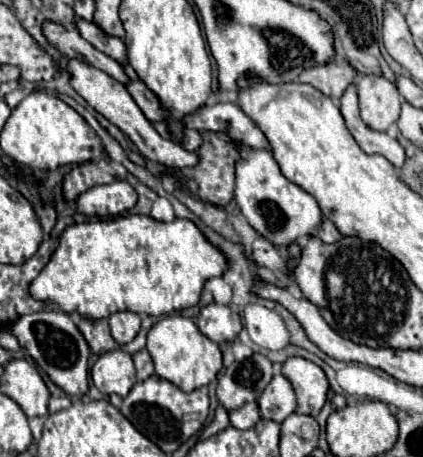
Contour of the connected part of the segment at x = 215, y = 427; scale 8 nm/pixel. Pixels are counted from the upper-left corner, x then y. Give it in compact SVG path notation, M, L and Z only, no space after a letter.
M219 406L217 408L217 412L215 412L215 420L203 430L203 434L200 434L199 440L207 439L209 436L215 436L215 434L219 434L221 430L225 430L229 426L229 414L227 414L227 410L223 408L223 406Z

